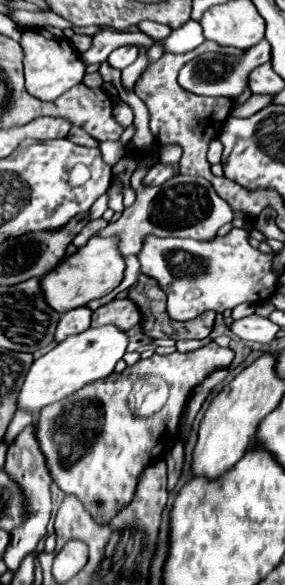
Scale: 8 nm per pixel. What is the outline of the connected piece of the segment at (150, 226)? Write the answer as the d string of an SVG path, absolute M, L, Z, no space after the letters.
M174 175L160 187L138 187L136 203L124 209L118 221L108 223L108 227L100 229L96 237L116 237L118 249L124 257L136 255L142 249L142 239L146 235L156 237L190 237L198 241L208 241L216 237L218 229L234 219L230 205L218 197L212 185L202 177L190 175Z

